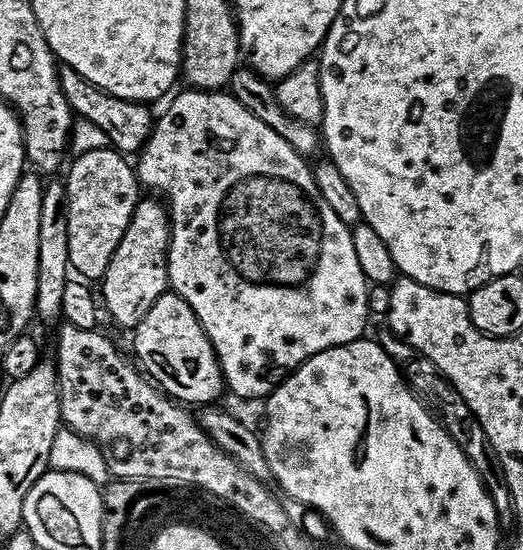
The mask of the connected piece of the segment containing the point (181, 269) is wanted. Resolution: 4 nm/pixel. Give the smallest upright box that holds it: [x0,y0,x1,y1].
[135,87,371,399]

